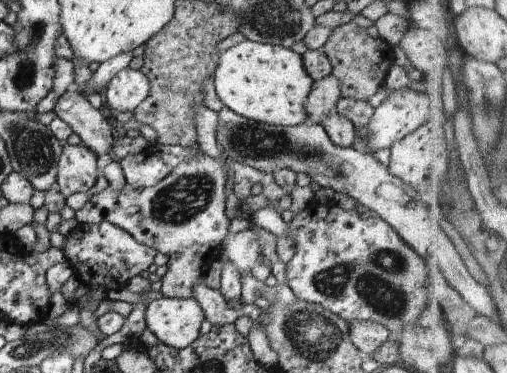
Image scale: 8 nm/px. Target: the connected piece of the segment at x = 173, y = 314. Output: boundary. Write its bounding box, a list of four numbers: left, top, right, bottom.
[146,297,203,351]

